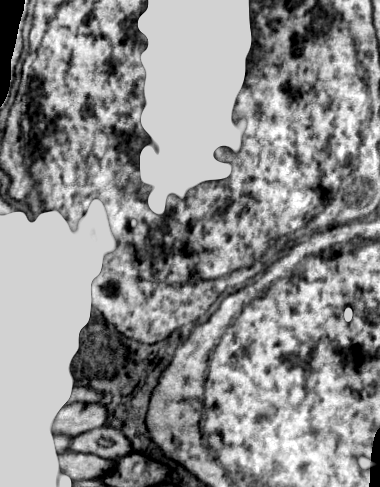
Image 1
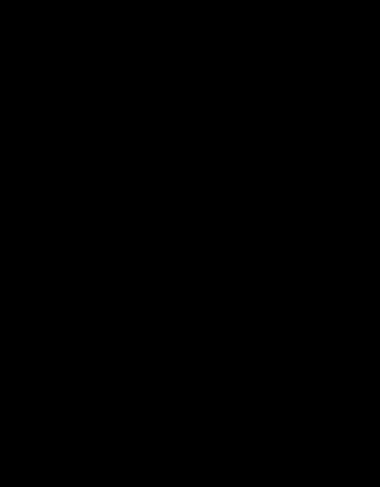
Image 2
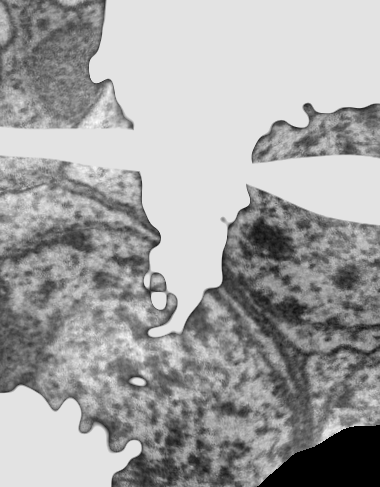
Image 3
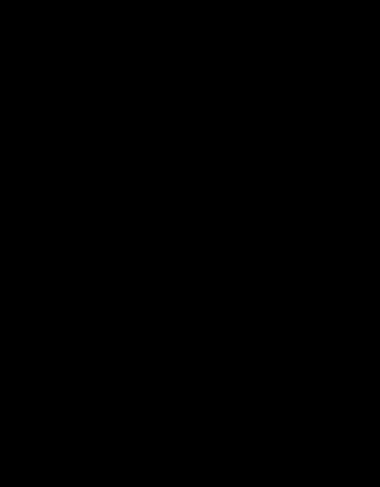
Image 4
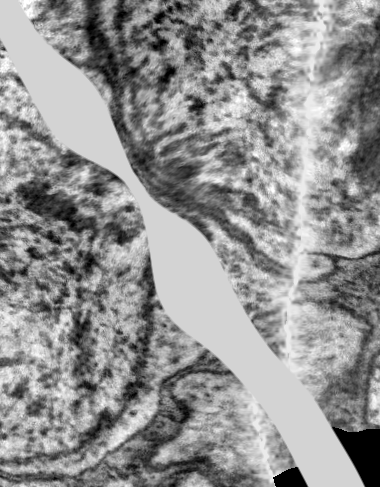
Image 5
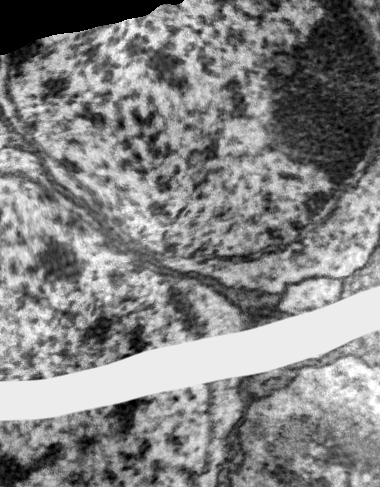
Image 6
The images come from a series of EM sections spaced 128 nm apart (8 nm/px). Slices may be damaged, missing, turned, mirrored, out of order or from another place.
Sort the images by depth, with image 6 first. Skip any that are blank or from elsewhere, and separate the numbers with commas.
6, 5, 3, 1

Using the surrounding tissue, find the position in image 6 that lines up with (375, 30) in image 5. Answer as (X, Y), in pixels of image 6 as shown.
(271, 78)

